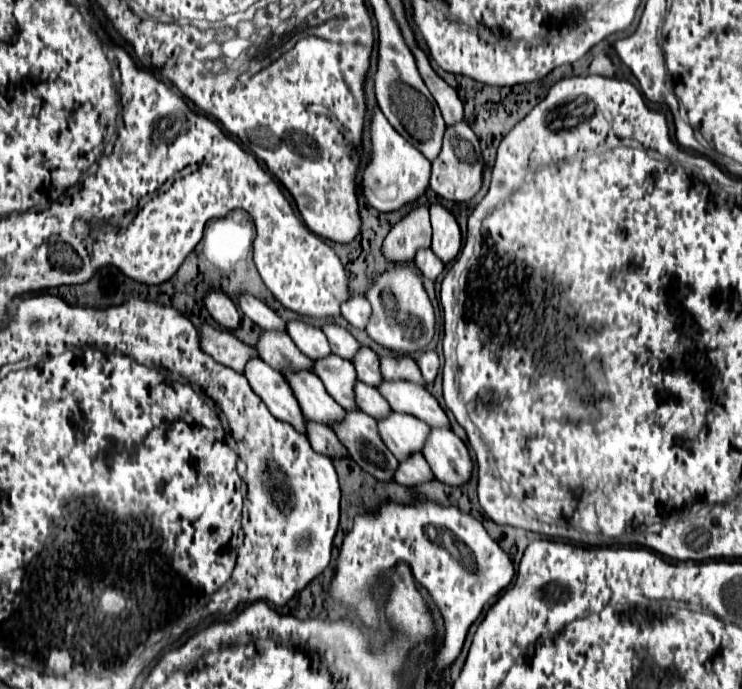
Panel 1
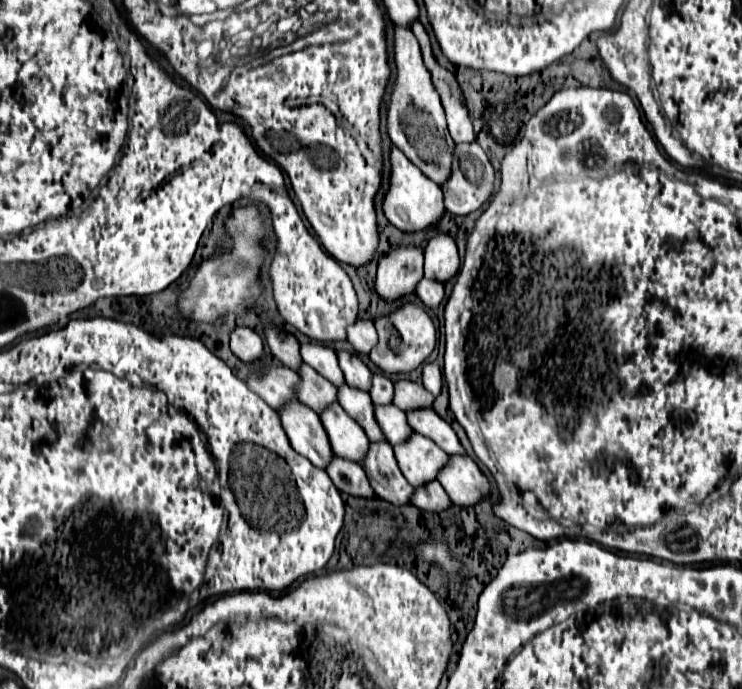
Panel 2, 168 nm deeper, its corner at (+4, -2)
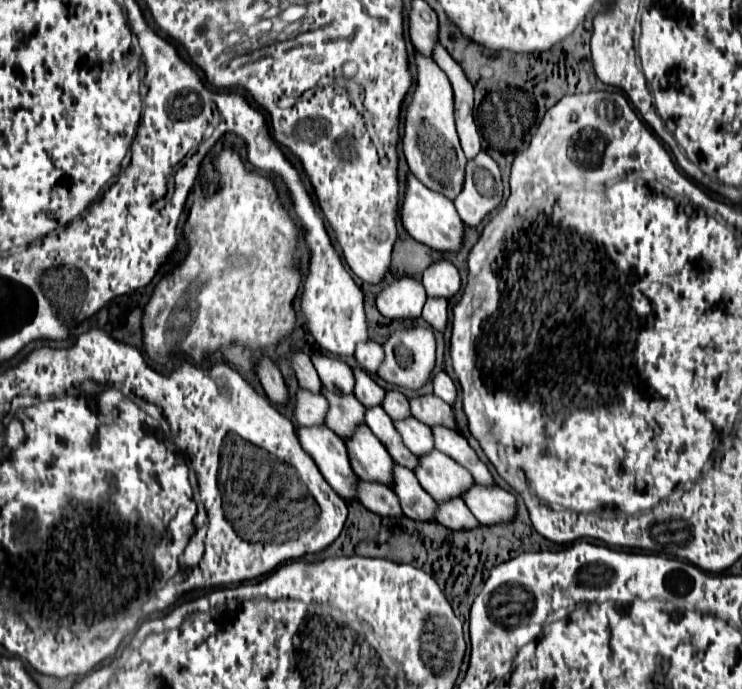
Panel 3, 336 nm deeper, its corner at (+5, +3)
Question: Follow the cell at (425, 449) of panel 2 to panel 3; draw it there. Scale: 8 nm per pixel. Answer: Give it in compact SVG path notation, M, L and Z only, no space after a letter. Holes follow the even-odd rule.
M440 450L418 456L418 466L414 468L414 474L420 486L434 500L460 496L474 482L472 474L464 466L460 466L456 460Z

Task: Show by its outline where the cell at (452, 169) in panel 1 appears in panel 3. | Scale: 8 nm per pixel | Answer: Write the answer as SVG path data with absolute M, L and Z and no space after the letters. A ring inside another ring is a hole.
M480 152L466 164L464 186L462 192L454 198L454 206L464 224L476 226L486 214L490 214L500 204L500 200L502 178L498 164L486 152Z

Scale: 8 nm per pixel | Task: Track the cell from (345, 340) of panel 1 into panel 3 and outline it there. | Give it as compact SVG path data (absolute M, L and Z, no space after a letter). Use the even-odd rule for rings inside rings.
M360 366L354 368L354 378L356 378L354 394L356 394L356 398L360 398L360 402L364 406L378 406L384 400L384 388L378 386L372 380L372 376L368 372L364 372Z

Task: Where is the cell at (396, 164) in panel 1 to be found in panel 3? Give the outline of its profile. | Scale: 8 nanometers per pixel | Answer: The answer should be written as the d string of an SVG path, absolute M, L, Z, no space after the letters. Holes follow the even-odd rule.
M406 174L406 192L404 192L404 204L402 204L402 224L406 228L406 232L438 250L438 252L456 252L462 244L462 220L456 214L456 208L452 204L450 198L446 198L444 194L438 194L430 188L426 188L414 174Z

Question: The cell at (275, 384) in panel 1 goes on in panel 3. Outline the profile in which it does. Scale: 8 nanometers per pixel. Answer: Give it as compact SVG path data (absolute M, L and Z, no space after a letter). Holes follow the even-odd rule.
M324 424L298 426L296 434L300 446L316 462L326 482L342 498L352 498L352 486L348 486L348 482L352 482L352 478L356 476L348 466L348 454L344 450L344 442L340 442L340 436Z

